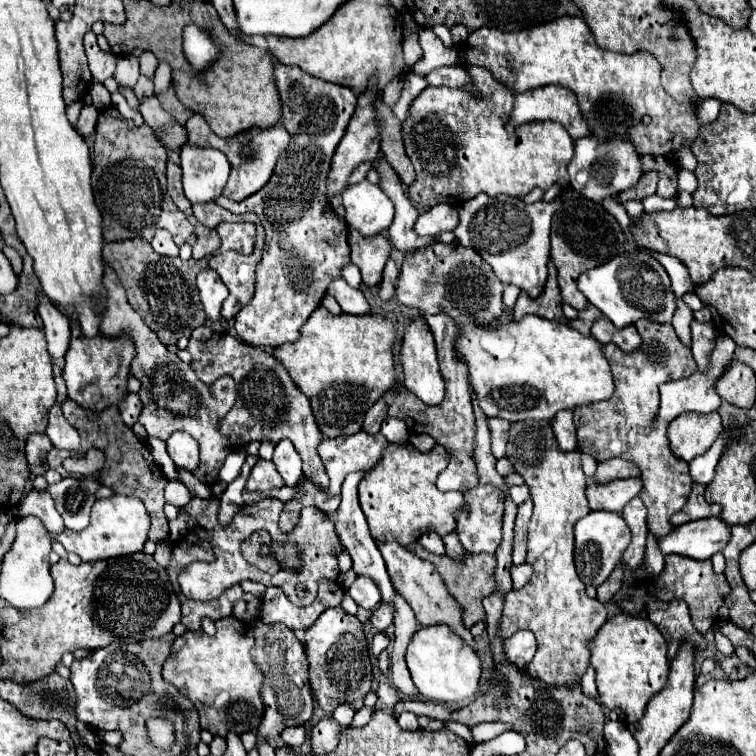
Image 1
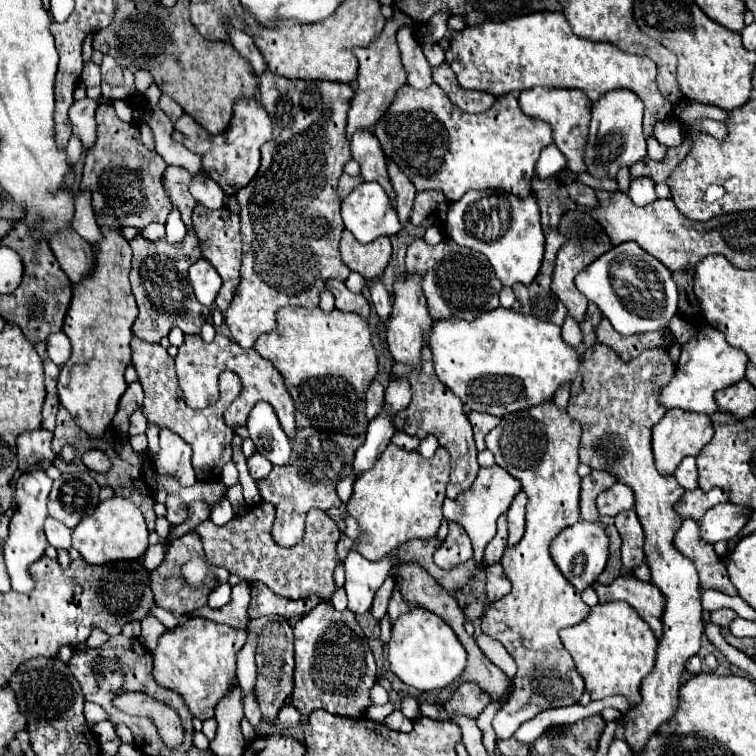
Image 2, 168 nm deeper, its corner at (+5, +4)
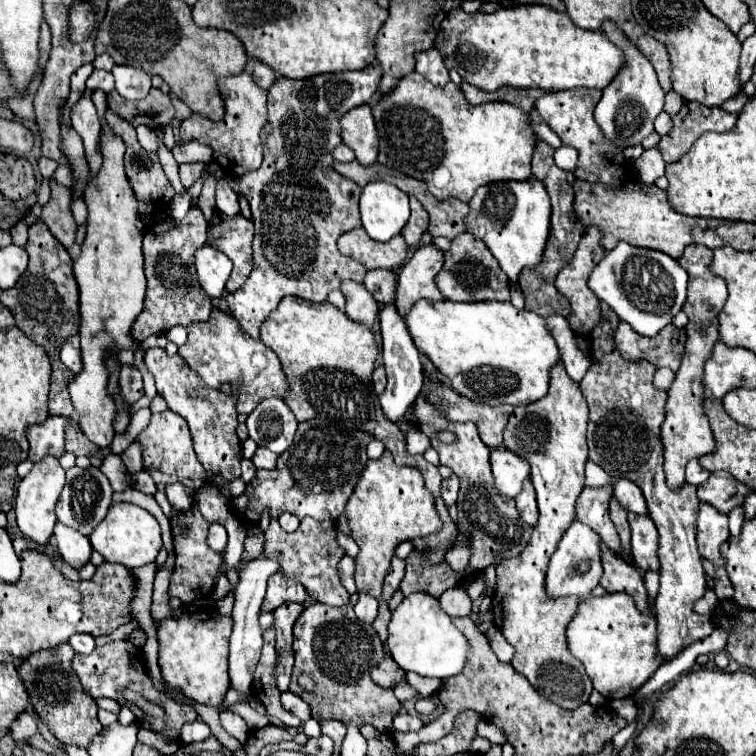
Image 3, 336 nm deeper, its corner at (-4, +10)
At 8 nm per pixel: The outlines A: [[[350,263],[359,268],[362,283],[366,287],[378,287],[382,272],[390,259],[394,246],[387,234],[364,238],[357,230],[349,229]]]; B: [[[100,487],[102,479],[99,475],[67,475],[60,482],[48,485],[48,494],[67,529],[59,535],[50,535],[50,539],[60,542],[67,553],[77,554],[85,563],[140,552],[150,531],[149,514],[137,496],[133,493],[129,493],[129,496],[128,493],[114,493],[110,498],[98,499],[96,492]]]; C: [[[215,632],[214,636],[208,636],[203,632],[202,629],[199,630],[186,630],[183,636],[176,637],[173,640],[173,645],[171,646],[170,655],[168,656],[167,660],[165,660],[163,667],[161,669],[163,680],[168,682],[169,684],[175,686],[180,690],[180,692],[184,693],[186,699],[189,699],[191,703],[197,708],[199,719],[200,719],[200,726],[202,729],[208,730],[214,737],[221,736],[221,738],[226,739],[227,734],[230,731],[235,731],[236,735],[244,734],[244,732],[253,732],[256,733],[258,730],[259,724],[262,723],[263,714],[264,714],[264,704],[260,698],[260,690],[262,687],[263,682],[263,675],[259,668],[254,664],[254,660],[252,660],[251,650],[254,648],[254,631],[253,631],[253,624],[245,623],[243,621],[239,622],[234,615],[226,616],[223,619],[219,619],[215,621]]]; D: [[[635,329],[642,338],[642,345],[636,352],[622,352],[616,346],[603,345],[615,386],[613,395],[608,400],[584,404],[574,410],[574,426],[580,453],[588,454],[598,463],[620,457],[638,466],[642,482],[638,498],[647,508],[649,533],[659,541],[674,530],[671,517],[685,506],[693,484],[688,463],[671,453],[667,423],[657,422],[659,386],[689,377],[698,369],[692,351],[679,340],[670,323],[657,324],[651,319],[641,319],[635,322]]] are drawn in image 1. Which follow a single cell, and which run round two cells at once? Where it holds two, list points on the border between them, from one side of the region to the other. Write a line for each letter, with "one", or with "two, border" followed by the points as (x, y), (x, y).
A: one
B: two, border (98, 499), (91, 506), (87, 526), (80, 530), (67, 530)
C: one
D: one

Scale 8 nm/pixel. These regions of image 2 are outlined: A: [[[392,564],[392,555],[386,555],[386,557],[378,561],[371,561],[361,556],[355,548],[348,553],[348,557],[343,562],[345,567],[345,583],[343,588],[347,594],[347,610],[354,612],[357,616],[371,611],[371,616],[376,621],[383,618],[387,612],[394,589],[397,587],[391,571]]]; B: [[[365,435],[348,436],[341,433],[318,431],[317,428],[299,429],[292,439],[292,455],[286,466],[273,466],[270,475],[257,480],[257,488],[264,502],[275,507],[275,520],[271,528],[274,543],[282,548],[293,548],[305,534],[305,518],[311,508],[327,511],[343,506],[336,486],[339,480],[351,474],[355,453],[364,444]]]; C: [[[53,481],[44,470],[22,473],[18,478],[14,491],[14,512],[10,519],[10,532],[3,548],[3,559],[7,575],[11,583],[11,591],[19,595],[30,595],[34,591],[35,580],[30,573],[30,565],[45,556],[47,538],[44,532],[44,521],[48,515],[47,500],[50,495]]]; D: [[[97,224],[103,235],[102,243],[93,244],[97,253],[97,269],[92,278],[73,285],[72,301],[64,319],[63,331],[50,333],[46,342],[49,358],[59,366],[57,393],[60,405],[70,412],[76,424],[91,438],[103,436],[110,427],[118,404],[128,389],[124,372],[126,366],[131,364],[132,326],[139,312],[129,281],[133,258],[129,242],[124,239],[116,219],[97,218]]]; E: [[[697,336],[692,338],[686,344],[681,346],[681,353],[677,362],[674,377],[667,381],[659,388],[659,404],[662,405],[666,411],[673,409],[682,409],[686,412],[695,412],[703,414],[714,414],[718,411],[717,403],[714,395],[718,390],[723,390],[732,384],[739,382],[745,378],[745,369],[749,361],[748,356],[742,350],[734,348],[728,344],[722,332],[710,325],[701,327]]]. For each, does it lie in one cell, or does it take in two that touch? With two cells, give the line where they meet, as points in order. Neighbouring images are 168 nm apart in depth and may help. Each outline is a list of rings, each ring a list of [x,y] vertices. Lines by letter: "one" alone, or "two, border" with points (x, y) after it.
A: two, border (391, 574), (375, 591), (370, 606), (371, 610)
B: one
C: one
D: two, border (63, 331), (69, 339), (70, 355), (59, 367)
E: one

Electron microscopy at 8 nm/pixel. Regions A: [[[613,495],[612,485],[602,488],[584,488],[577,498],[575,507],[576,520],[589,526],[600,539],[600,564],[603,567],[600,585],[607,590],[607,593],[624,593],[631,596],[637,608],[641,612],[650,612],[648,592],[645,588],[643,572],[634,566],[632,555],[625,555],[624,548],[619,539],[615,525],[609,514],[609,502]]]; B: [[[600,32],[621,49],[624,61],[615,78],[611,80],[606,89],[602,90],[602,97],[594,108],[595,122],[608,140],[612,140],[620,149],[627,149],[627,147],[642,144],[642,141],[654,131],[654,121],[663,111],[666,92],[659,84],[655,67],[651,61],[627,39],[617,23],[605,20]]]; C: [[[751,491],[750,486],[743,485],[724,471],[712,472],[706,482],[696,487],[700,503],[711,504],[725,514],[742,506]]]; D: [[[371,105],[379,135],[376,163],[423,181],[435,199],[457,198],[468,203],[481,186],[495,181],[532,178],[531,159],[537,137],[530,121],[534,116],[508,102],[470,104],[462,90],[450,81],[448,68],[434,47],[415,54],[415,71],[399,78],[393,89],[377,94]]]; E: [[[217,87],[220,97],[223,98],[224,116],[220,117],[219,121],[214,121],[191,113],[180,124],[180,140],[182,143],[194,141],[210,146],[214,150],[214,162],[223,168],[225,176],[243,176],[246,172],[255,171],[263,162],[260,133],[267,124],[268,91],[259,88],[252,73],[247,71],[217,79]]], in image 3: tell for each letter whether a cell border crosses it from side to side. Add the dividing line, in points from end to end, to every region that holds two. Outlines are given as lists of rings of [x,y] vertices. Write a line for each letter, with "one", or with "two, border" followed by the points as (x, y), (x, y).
A: two, border (600, 543), (604, 542), (615, 553), (633, 565)
B: one
C: one
D: two, border (414, 71), (420, 73), (439, 87), (442, 87), (449, 80)
E: one

